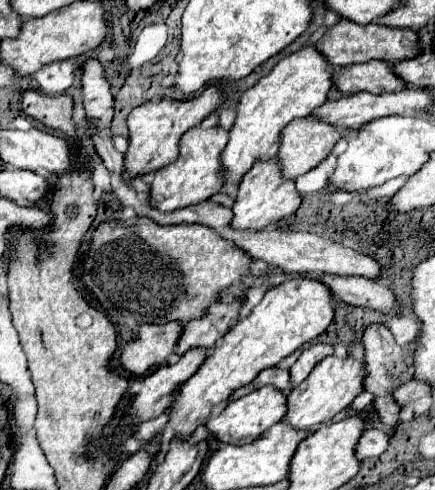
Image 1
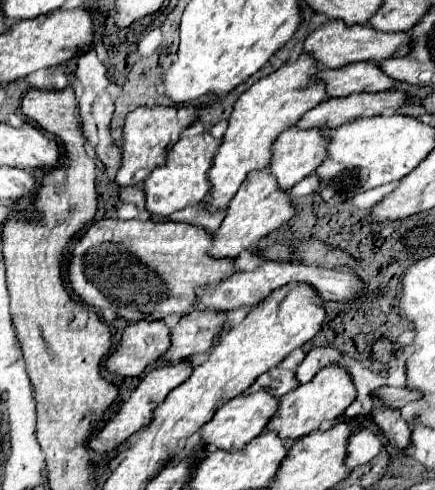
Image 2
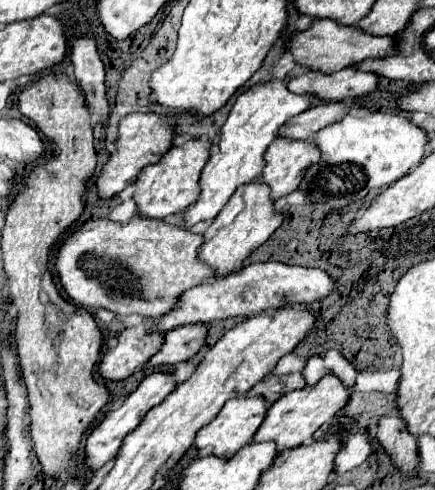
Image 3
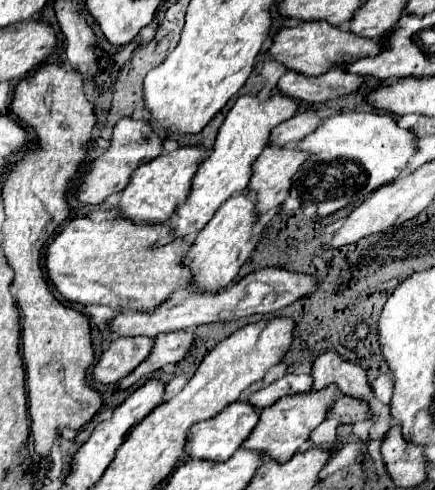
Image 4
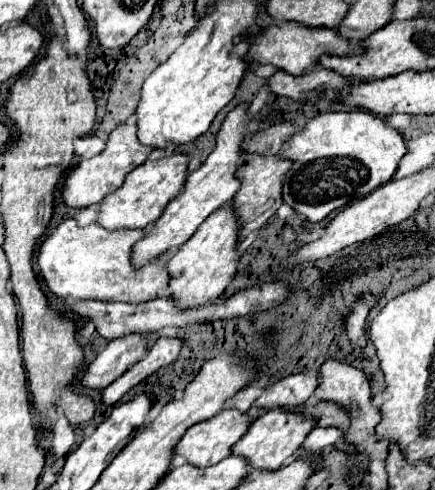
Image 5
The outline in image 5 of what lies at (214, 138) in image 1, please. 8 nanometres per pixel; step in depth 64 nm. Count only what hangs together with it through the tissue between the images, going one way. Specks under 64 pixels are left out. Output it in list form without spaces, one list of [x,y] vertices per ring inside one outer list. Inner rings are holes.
[[[174,152],[164,158],[148,158],[144,164],[134,168],[124,184],[108,194],[100,202],[100,214],[98,214],[98,224],[102,224],[108,230],[118,230],[118,228],[150,228],[160,212],[164,212],[164,204],[172,200],[172,196],[180,194],[180,188],[184,188],[184,180],[188,178],[188,154]]]

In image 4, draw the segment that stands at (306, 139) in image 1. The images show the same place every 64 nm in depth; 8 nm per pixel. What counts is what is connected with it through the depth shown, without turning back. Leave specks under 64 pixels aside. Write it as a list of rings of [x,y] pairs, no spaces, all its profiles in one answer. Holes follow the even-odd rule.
[[[274,144],[264,148],[248,184],[248,188],[258,192],[256,210],[260,216],[286,200],[292,188],[292,176],[296,176],[300,164],[304,164],[304,152],[298,148],[276,148]]]

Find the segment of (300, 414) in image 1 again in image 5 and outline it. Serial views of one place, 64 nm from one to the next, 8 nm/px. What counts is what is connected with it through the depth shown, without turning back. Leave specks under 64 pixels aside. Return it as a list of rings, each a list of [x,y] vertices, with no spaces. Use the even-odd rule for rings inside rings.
[[[272,408],[264,416],[260,416],[260,420],[252,422],[248,434],[232,446],[232,454],[240,454],[248,458],[252,468],[276,470],[300,450],[302,442],[306,440],[306,436],[314,426],[316,424],[312,424],[308,416],[300,416],[298,408]]]

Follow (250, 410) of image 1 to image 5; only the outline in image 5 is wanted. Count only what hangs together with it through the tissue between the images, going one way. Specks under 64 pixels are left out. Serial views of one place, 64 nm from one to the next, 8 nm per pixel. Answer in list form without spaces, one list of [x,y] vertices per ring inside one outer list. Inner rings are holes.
[[[236,408],[222,410],[218,416],[198,422],[192,428],[188,428],[176,446],[176,454],[184,456],[194,466],[214,466],[232,454],[232,444],[236,444],[236,440],[240,440],[240,436],[244,436],[244,432],[248,432],[248,424],[252,424],[252,420],[248,420],[248,416],[244,416],[244,412],[240,412]]]

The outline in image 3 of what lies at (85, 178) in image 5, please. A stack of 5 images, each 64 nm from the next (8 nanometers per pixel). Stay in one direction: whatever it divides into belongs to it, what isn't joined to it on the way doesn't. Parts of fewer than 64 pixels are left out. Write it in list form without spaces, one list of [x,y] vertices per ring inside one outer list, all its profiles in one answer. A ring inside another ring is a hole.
[[[132,112],[120,122],[118,142],[116,142],[118,150],[116,150],[116,154],[112,154],[108,158],[108,162],[104,164],[104,168],[100,170],[100,176],[96,180],[100,198],[110,198],[110,196],[122,192],[124,188],[132,186],[144,166],[156,164],[156,160],[160,160],[160,156],[164,156],[164,152],[172,146],[172,140],[176,134],[176,126],[174,126],[176,118],[178,116],[160,116],[156,112]]]

